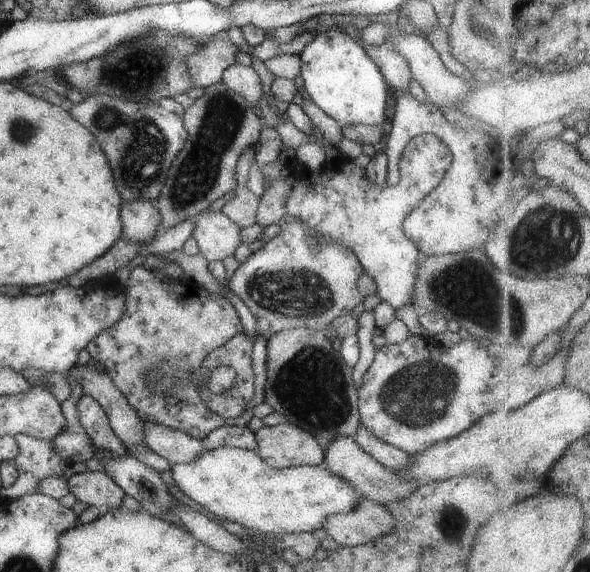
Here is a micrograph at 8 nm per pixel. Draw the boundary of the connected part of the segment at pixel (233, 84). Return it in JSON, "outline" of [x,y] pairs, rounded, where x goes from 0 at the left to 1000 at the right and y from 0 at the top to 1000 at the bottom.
{"outline":[[[403,110],[388,114],[378,122],[373,143],[395,161],[410,168],[420,184],[432,191],[442,168],[442,145],[425,115]]]}

